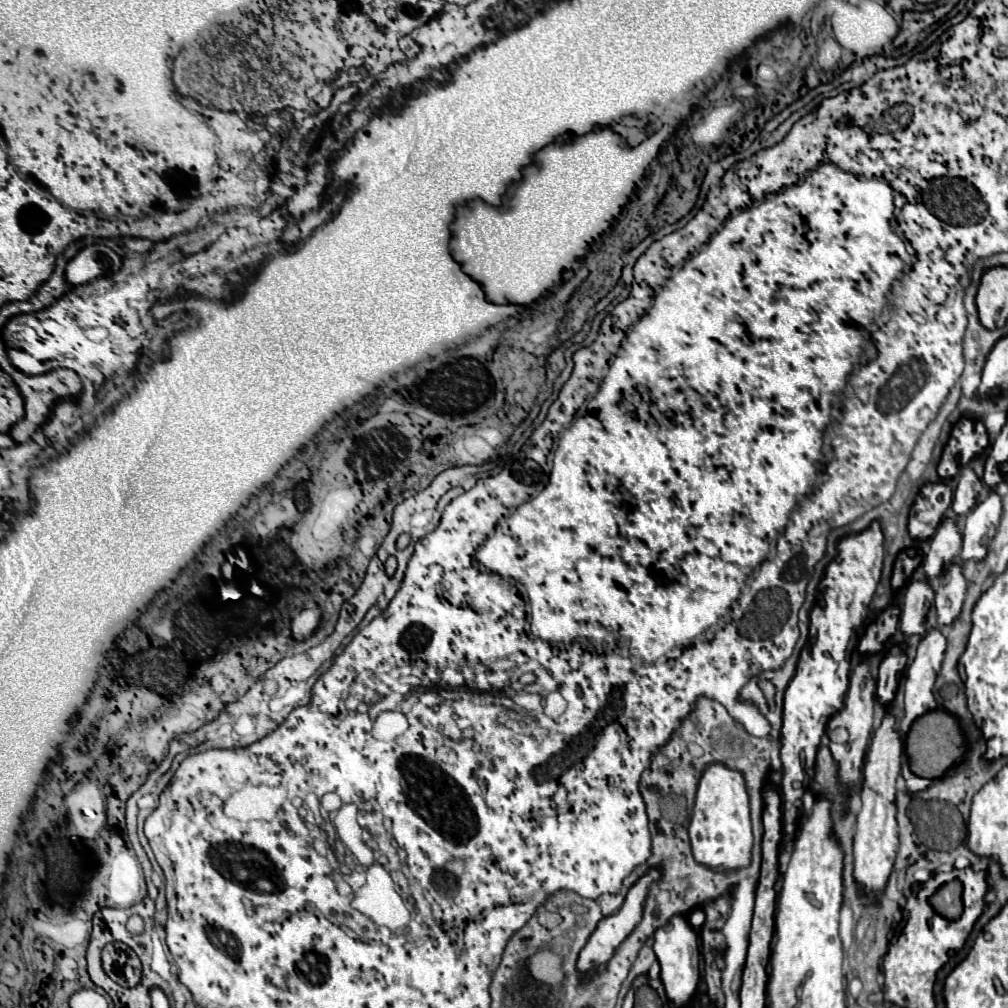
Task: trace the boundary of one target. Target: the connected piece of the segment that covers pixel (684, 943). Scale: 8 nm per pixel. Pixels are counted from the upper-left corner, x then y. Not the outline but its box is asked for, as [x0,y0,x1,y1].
[654,913,700,1007]

